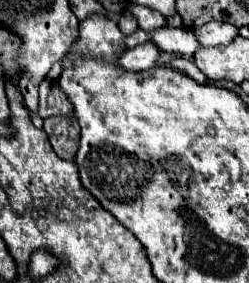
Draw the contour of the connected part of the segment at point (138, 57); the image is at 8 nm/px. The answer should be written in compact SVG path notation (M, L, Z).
M145 42L135 48L125 50L119 58L119 66L129 72L143 72L143 70L153 68L157 64L157 60L159 60L157 46L153 42Z

